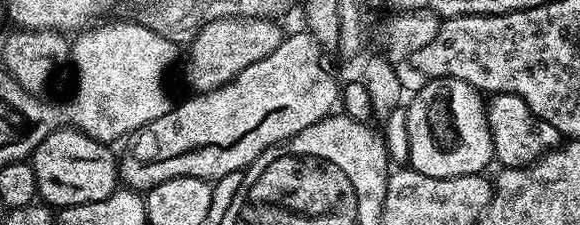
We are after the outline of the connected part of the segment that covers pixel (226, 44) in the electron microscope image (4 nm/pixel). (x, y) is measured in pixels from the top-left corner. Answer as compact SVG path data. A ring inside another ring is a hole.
M225 16L219 20L209 20L189 41L190 53L185 53L186 84L191 93L211 92L224 86L240 70L247 69L254 62L268 58L276 46L280 46L284 29L274 18L244 18L243 16Z

